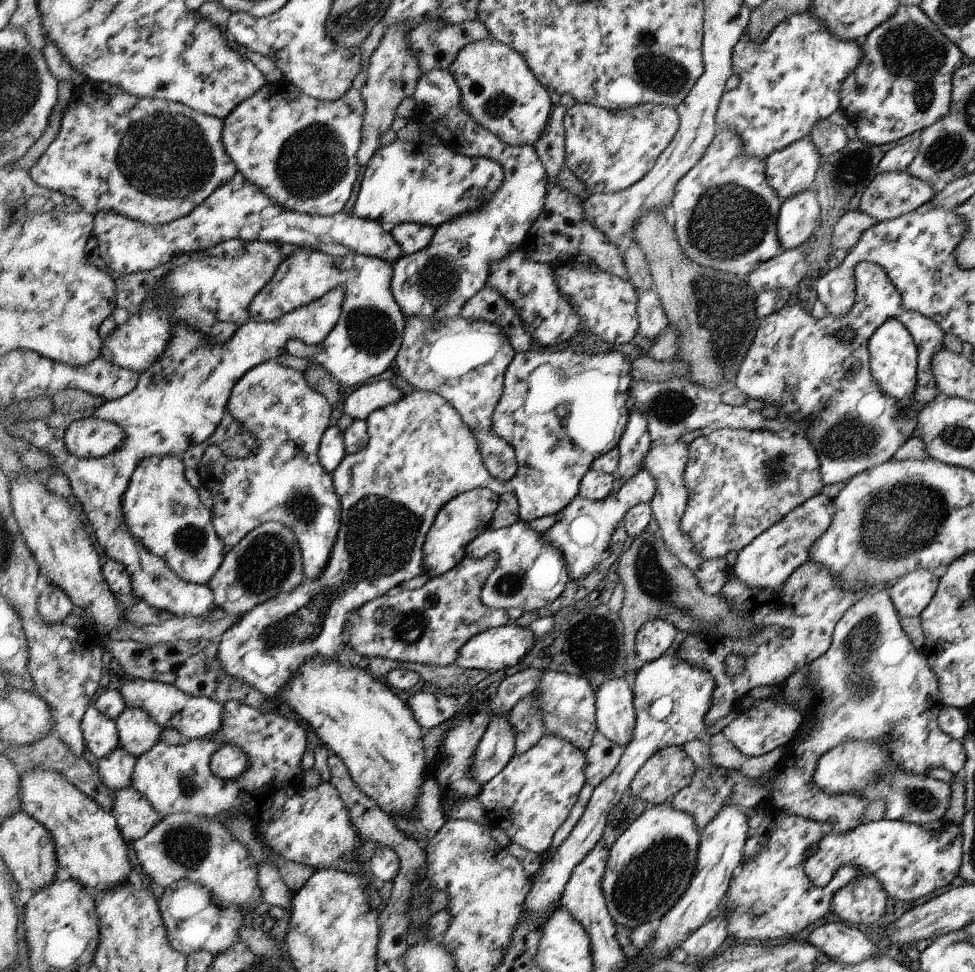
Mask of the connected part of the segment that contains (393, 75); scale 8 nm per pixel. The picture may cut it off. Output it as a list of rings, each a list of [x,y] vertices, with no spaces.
[[[479,19],[463,22],[461,25],[444,25],[441,21],[428,21],[410,29],[407,23],[392,25],[383,35],[380,45],[372,53],[368,79],[361,88],[366,99],[366,116],[362,146],[357,153],[358,162],[368,166],[374,152],[380,146],[380,136],[390,130],[396,110],[404,98],[410,98],[417,88],[416,82],[431,70],[446,69],[456,60],[457,54],[471,42],[481,41],[490,36]]]

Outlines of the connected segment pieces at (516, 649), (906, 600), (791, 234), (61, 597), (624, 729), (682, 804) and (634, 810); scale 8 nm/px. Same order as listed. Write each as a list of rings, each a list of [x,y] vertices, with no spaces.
[[[516,622],[494,627],[484,633],[477,634],[476,637],[472,637],[466,642],[454,663],[462,668],[479,668],[480,670],[489,670],[491,672],[501,668],[510,668],[510,666],[516,666],[534,648],[535,642],[537,643],[538,640],[530,627],[521,627]]]
[[[917,570],[905,574],[888,589],[900,618],[919,616],[940,588],[940,573]]]
[[[806,190],[786,199],[777,218],[777,234],[784,250],[795,249],[808,241],[816,228],[820,208],[817,194]]]
[[[50,581],[48,588],[42,592],[40,608],[43,617],[50,624],[57,625],[63,623],[77,605],[68,592]]]
[[[624,678],[608,679],[596,692],[597,732],[619,744],[621,751],[632,742],[633,734],[636,732],[637,713],[633,697],[632,685]]]
[[[710,766],[697,769],[691,783],[680,790],[676,796],[673,796],[670,804],[672,804],[674,810],[692,815],[696,820],[697,830],[701,834],[703,828],[710,820],[718,816],[723,807],[736,805],[749,809],[767,797],[769,797],[769,792],[758,780],[724,767]]]
[[[624,796],[620,802],[610,810],[608,820],[604,830],[602,831],[601,841],[606,847],[611,849],[611,846],[619,838],[621,834],[629,829],[630,824],[641,816],[646,810],[653,808],[654,804],[638,798],[638,796]]]

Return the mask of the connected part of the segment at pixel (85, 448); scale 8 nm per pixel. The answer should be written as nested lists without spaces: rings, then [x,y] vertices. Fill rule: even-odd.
[[[81,416],[66,432],[68,450],[78,458],[115,454],[126,439],[126,432],[117,422],[86,416]]]

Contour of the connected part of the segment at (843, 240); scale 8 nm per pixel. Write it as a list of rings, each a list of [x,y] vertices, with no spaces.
[[[860,210],[858,212],[847,212],[844,216],[841,216],[835,224],[831,238],[833,249],[852,249],[860,240],[862,234],[871,226],[878,223],[879,220]]]

